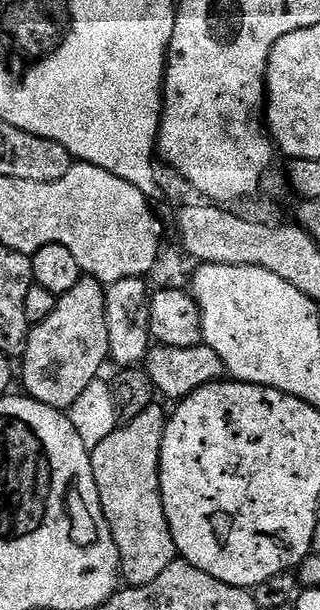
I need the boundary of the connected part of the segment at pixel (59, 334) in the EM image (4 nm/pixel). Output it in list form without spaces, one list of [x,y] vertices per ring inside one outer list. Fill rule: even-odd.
[[[82,277],[70,293],[59,296],[54,313],[35,324],[28,332],[28,344],[22,356],[24,364],[18,375],[24,378],[23,390],[29,399],[67,412],[86,393],[86,385],[97,382],[104,362],[109,362],[110,337],[106,333],[105,284]]]

